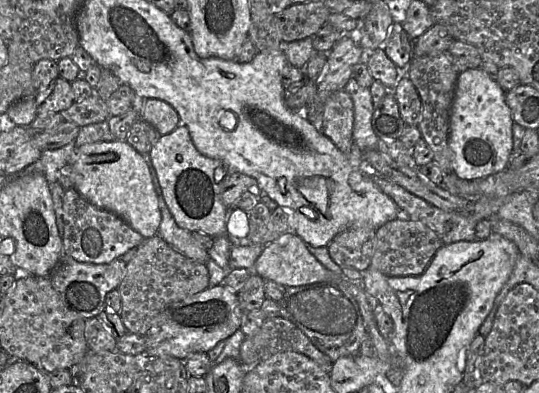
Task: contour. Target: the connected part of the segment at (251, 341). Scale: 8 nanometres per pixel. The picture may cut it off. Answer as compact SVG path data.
M281 316L267 317L254 335L245 338L239 360L246 369L252 369L272 355L285 351L307 356L328 374L332 370L331 358L320 351L294 323Z

